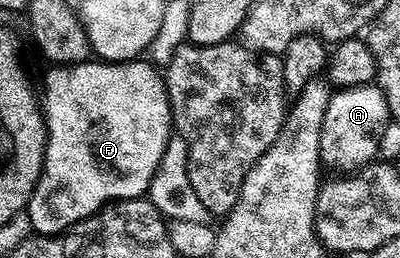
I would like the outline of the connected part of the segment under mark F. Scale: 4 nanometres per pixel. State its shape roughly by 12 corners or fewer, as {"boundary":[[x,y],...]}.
{"boundary":[[150,61],[52,65],[26,214],[146,195],[173,135]]}

